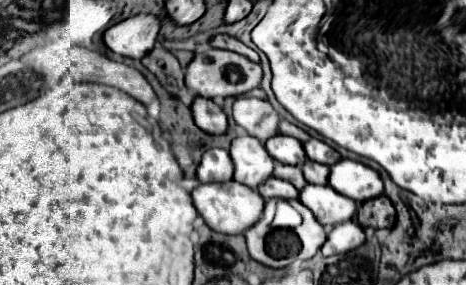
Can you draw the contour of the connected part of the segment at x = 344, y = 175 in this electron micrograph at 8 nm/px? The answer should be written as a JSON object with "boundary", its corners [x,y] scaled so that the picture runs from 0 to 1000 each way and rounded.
{"boundary":[[[727,561],[710,582],[706,653],[762,709],[783,709],[788,695],[805,695],[805,681],[822,681],[818,618],[762,561]]]}

